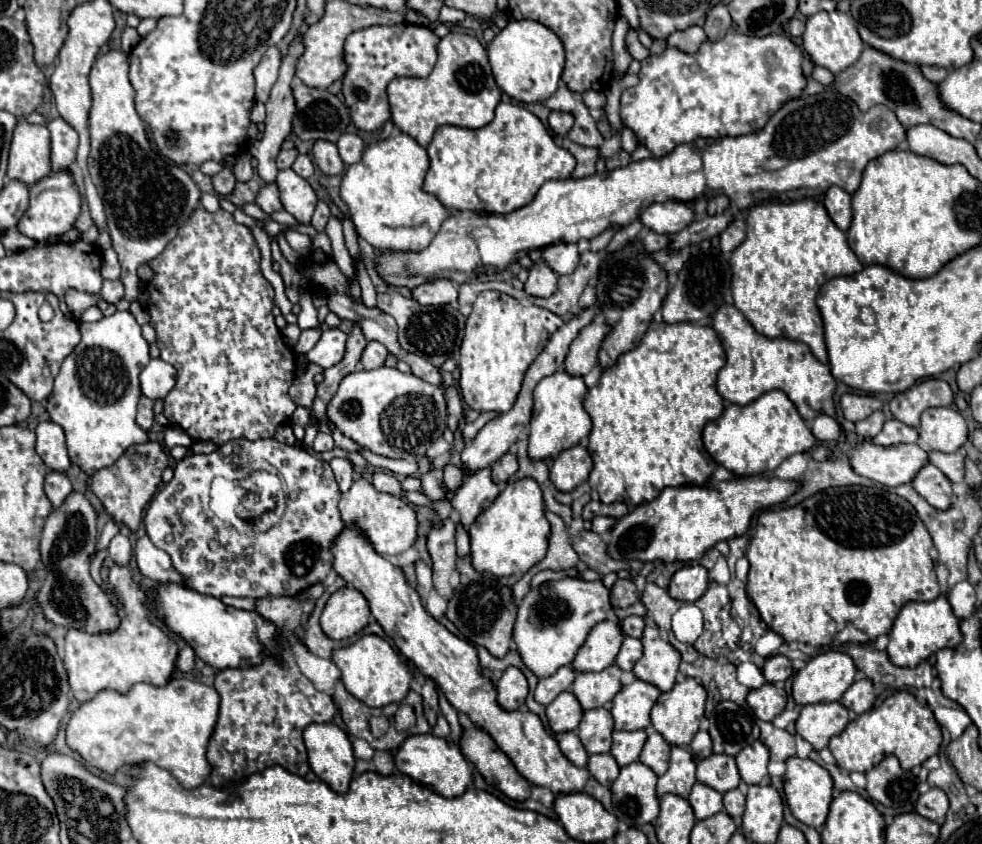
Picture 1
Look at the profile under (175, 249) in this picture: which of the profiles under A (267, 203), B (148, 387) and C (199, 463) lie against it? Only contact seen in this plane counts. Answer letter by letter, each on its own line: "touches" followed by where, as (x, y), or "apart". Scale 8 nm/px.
A: apart
B: touches (175, 376)
C: touches (246, 438)

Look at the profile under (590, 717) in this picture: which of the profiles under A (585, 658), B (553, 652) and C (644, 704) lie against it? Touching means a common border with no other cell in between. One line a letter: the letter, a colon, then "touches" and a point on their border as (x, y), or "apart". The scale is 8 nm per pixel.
A: apart
B: apart
C: touches (612, 717)

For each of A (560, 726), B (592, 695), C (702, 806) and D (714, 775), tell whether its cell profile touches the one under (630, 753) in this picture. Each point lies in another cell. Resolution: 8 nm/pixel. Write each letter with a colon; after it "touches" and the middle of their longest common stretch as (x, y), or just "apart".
A: apart
B: apart
C: apart
D: apart

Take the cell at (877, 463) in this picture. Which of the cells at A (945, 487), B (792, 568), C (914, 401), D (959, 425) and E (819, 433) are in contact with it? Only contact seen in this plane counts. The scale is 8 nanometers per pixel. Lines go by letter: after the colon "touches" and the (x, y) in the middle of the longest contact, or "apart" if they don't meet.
A: touches (918, 472)
B: touches (882, 486)
C: apart
D: touches (924, 446)
E: apart

